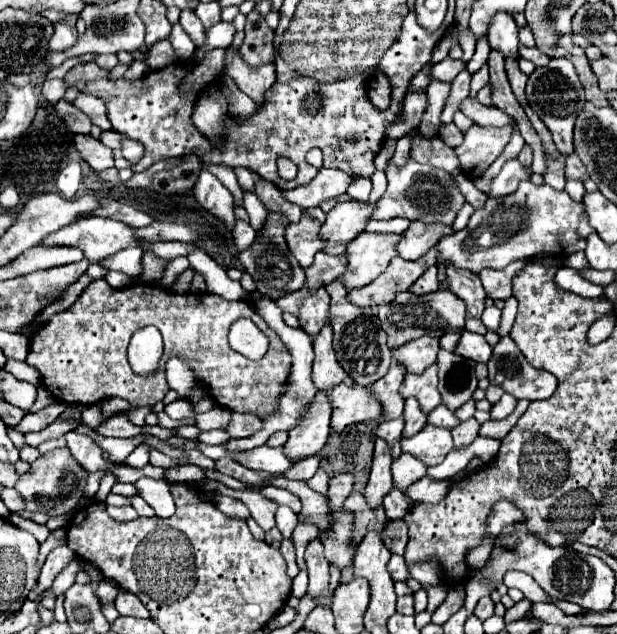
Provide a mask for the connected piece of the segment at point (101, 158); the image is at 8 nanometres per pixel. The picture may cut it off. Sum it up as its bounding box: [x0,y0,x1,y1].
[74,136,114,170]

